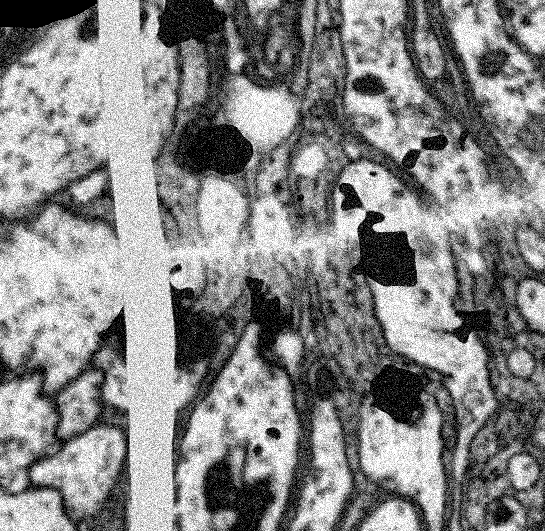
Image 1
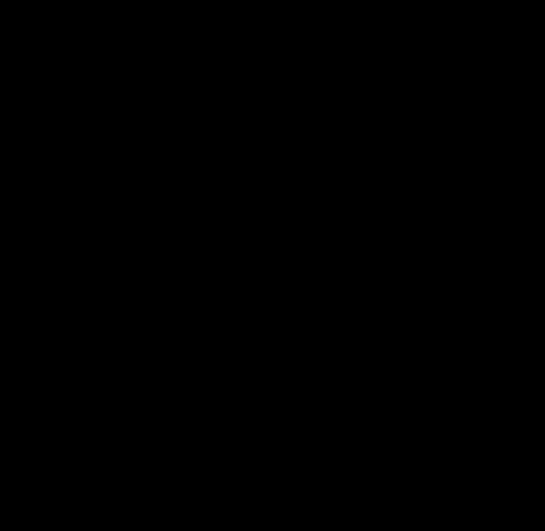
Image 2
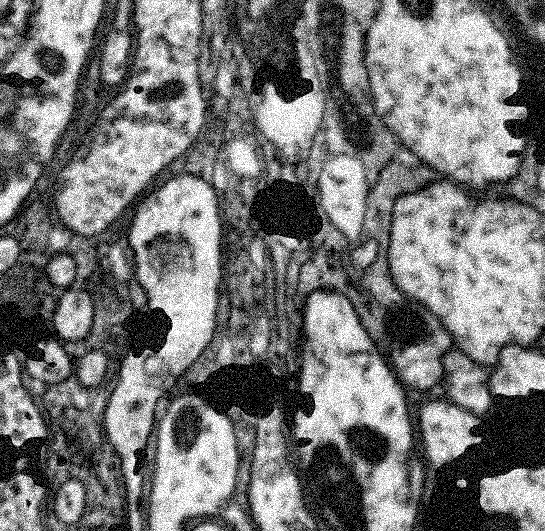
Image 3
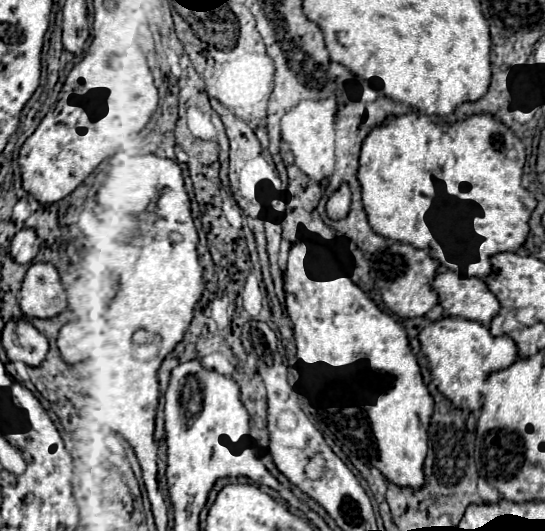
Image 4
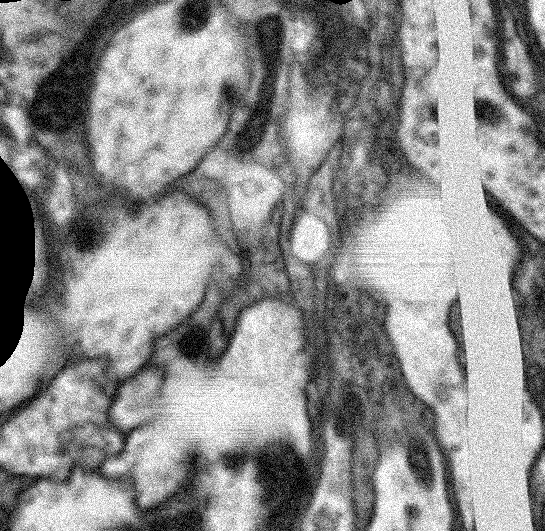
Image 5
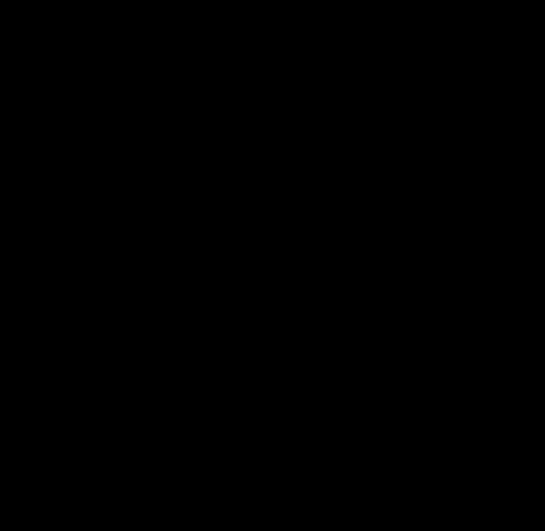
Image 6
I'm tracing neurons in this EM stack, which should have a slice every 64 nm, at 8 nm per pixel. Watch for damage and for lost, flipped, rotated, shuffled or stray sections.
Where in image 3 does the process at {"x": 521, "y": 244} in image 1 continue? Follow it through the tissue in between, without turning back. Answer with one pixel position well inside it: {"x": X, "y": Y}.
{"x": 60, "y": 271}

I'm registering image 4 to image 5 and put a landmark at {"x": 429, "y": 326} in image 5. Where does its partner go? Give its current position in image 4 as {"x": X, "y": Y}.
{"x": 146, "y": 281}

